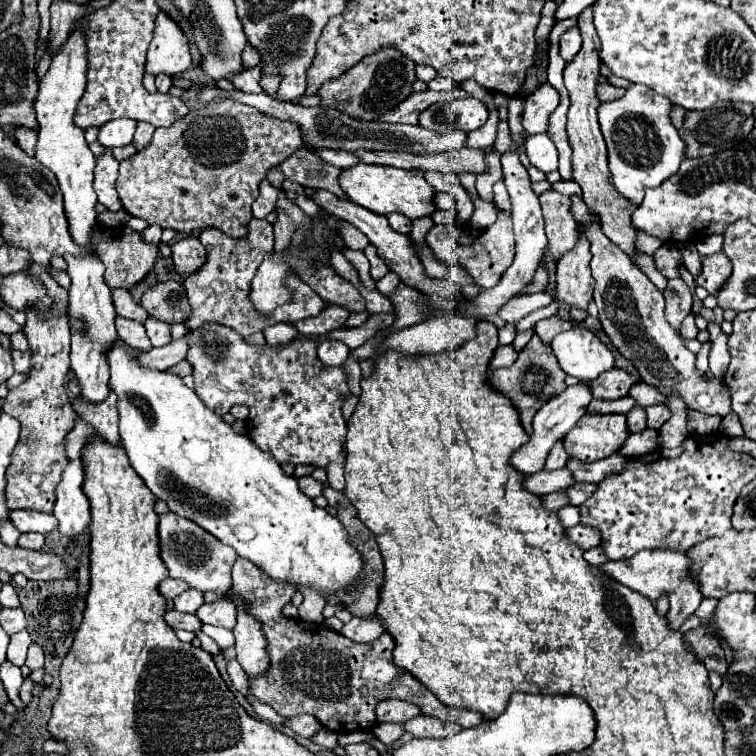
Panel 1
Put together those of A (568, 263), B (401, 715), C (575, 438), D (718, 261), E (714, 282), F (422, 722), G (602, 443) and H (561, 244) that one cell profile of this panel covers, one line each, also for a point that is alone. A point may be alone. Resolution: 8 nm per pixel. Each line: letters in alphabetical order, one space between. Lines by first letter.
A
B
C G
D E
F
H

